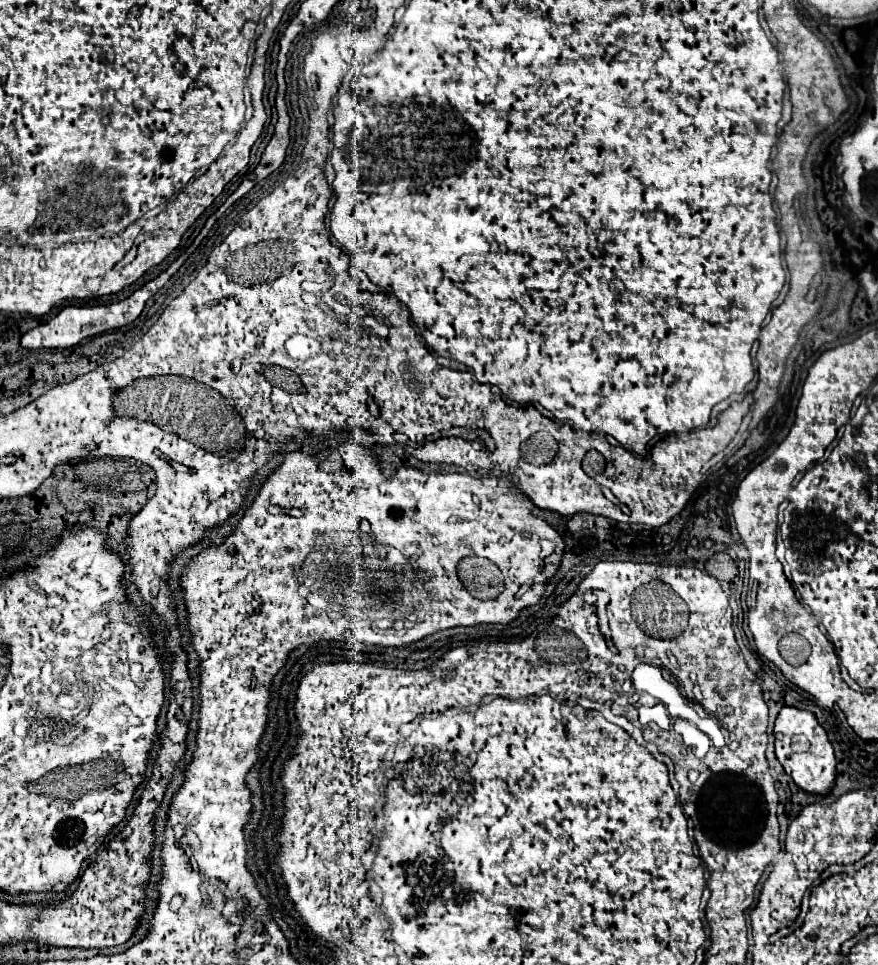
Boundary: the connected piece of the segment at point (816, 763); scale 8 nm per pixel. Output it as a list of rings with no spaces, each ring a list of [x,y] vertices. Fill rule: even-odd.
[[[784,706],[776,718],[774,736],[776,736],[776,758],[784,766],[786,774],[794,780],[794,784],[808,794],[826,796],[836,780],[836,760],[832,744],[824,728],[816,722],[814,714],[792,706]]]

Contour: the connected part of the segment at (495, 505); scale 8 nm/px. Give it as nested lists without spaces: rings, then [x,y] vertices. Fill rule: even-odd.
[[[344,441],[335,449],[329,452],[325,457],[306,456],[302,452],[292,452],[286,456],[284,464],[274,472],[274,476],[270,476],[256,500],[252,502],[252,506],[246,510],[244,518],[240,520],[238,528],[234,530],[234,534],[230,538],[226,538],[224,544],[216,546],[216,548],[206,548],[198,558],[194,558],[190,562],[190,566],[186,568],[184,576],[182,576],[182,588],[184,588],[184,598],[188,604],[188,616],[190,616],[190,630],[194,634],[194,648],[200,656],[200,664],[202,664],[202,700],[200,700],[200,734],[198,734],[198,754],[196,754],[196,762],[198,762],[198,774],[190,776],[184,786],[178,790],[178,794],[172,800],[170,806],[170,820],[166,826],[166,832],[184,832],[182,841],[187,843],[192,850],[193,857],[196,859],[200,872],[204,870],[204,874],[214,874],[220,882],[224,882],[230,892],[232,898],[238,900],[240,904],[248,904],[254,906],[262,900],[254,878],[248,870],[246,839],[243,833],[244,826],[250,822],[252,818],[252,792],[246,786],[246,776],[248,772],[256,766],[258,760],[258,744],[264,736],[266,724],[268,724],[268,704],[270,704],[270,686],[274,676],[278,674],[278,670],[286,664],[290,652],[302,644],[318,644],[322,640],[345,641],[347,643],[347,632],[352,634],[353,640],[366,644],[366,646],[408,646],[412,642],[418,642],[434,632],[446,630],[446,628],[454,628],[454,626],[476,626],[476,624],[496,624],[496,606],[498,612],[504,612],[504,620],[502,624],[508,624],[512,620],[518,618],[522,608],[534,606],[540,602],[540,598],[544,596],[544,586],[548,584],[550,578],[554,578],[554,574],[560,568],[562,562],[562,554],[564,554],[564,540],[562,536],[548,524],[544,522],[540,516],[532,514],[532,510],[524,504],[518,506],[518,488],[504,478],[496,478],[496,476],[482,476],[482,478],[474,478],[468,474],[424,474],[422,470],[416,468],[406,468],[400,466],[396,470],[396,474],[392,478],[386,478],[380,468],[376,466],[376,462],[382,462],[378,456],[372,456],[366,448],[360,448],[360,445],[354,442]],[[540,540],[552,540],[556,544],[556,550],[552,556],[546,558],[544,566],[542,566],[542,558],[540,558]],[[310,554],[314,556],[314,568],[312,566],[302,566],[302,574],[298,574],[298,578],[294,578],[294,574],[298,572],[298,566],[308,562]],[[472,554],[480,554],[482,558],[488,558],[490,562],[496,562],[496,566],[500,566],[500,570],[504,570],[504,594],[500,594],[500,598],[496,598],[496,602],[484,602],[482,598],[476,596],[468,596],[468,590],[464,590],[456,568],[460,558],[464,556],[472,556]]]

